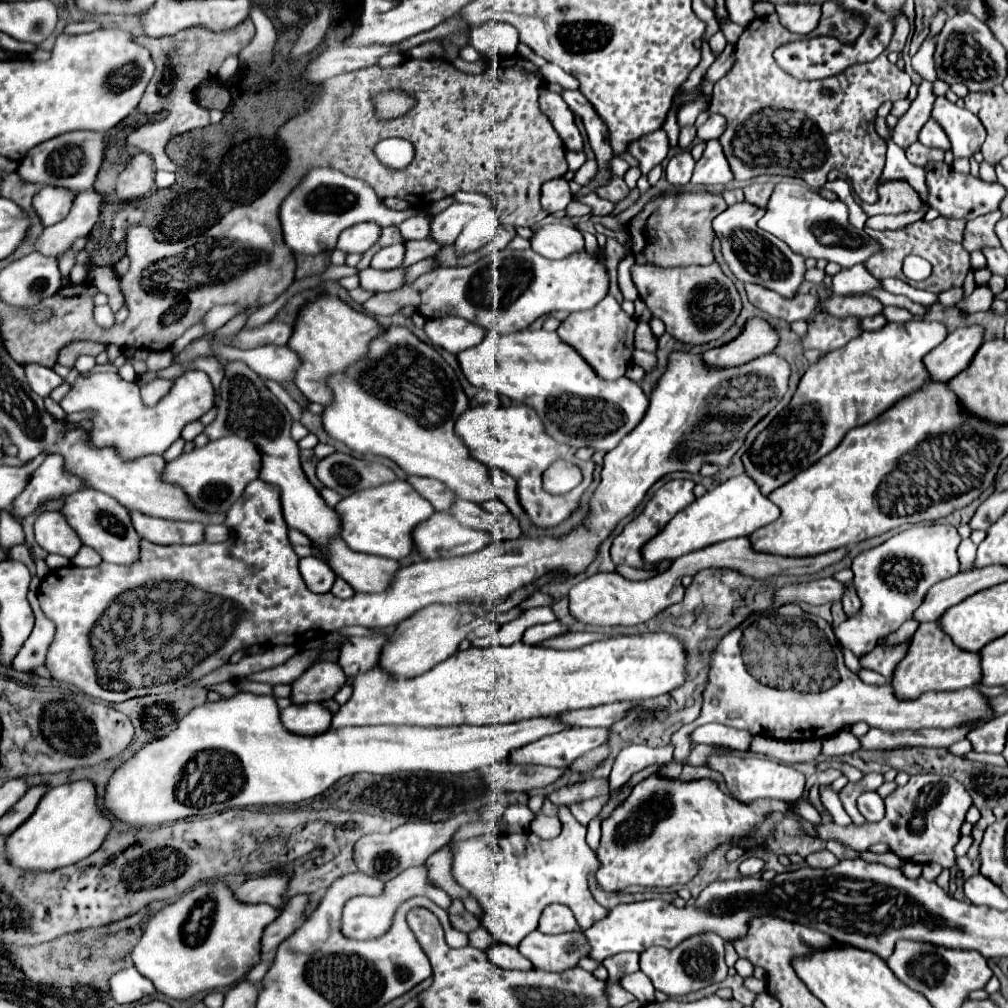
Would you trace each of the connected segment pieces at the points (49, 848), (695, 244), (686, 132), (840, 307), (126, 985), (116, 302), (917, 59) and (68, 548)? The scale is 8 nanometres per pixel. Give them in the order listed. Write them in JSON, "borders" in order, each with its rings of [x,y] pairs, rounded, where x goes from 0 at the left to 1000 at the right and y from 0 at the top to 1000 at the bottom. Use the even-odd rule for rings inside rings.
{"borders":[[[[79,773],[58,779],[42,791],[34,809],[8,830],[8,852],[24,864],[54,864],[91,848],[103,836],[109,822],[111,814],[97,801],[93,775]]],[[[677,191],[651,195],[639,205],[639,209],[635,209],[635,213],[631,213],[623,221],[627,235],[625,249],[631,255],[631,261],[647,261],[651,265],[702,263],[706,259],[706,217],[718,207],[718,197],[706,191]],[[688,231],[694,231],[694,237],[688,237]]],[[[682,125],[676,127],[676,141],[673,143],[676,148],[681,149],[686,147],[687,141],[690,136],[690,130],[691,129],[689,125]]],[[[825,295],[817,297],[815,305],[823,309],[825,314],[837,316],[837,314],[863,314],[863,313],[873,313],[877,303],[871,297],[865,295]]],[[[127,959],[111,967],[109,981],[111,981],[111,989],[123,997],[141,993],[143,989],[149,989],[155,985],[155,979],[151,977],[151,973],[141,969],[133,959]]],[[[100,264],[90,266],[86,269],[86,275],[88,280],[94,283],[99,290],[107,293],[111,309],[117,309],[123,303],[123,295],[119,291],[117,273],[115,273],[113,265]]],[[[919,39],[917,45],[913,47],[913,51],[905,57],[905,66],[907,70],[915,76],[915,78],[921,78],[921,80],[929,80],[929,68],[927,68],[927,41]]],[[[44,507],[38,511],[34,519],[34,531],[36,539],[48,547],[48,549],[58,549],[63,553],[73,553],[77,545],[81,543],[79,533],[75,527],[63,517],[60,507]]]]}

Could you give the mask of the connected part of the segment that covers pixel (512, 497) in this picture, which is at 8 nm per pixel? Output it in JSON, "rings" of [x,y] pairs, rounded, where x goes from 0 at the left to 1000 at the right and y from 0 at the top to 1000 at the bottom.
{"rings":[[[488,465],[486,471],[488,471],[492,493],[504,503],[504,507],[510,513],[516,513],[520,507],[518,507],[518,503],[514,499],[514,493],[512,493],[512,477],[506,471],[502,471],[500,467],[494,467],[494,465]]]}

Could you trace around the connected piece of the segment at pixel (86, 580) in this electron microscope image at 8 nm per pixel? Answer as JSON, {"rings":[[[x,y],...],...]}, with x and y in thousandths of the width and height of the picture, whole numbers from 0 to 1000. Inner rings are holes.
{"rings":[[[667,348],[663,352],[663,362],[661,362],[661,368],[657,370],[657,374],[653,376],[653,380],[649,382],[647,390],[645,390],[645,404],[637,416],[637,420],[631,422],[631,426],[627,430],[623,430],[617,439],[613,439],[611,445],[607,445],[605,449],[601,449],[599,453],[599,465],[597,465],[597,477],[587,493],[587,511],[585,515],[581,517],[579,523],[575,523],[573,527],[567,527],[565,531],[558,533],[558,535],[548,535],[548,533],[516,533],[516,535],[510,535],[510,537],[500,537],[500,539],[486,539],[484,543],[468,549],[468,551],[458,551],[458,553],[444,553],[444,555],[429,555],[429,557],[417,557],[417,559],[409,559],[405,563],[399,563],[391,576],[387,578],[387,582],[379,588],[353,588],[349,594],[335,594],[331,592],[329,588],[323,588],[323,590],[313,590],[313,588],[308,588],[306,582],[302,582],[302,574],[296,566],[296,551],[292,549],[288,537],[286,537],[286,523],[284,523],[284,517],[280,513],[280,501],[278,501],[278,485],[274,481],[268,481],[268,479],[262,479],[260,475],[254,475],[250,477],[244,487],[242,487],[242,493],[236,495],[228,507],[224,509],[224,517],[222,521],[230,527],[230,535],[220,539],[204,539],[203,537],[193,541],[153,541],[149,537],[139,537],[139,555],[131,561],[111,561],[111,559],[99,559],[97,563],[91,563],[91,564],[79,564],[79,563],[62,563],[62,564],[56,564],[56,566],[50,566],[40,582],[38,582],[38,596],[40,596],[40,602],[44,606],[44,610],[48,614],[54,616],[56,620],[56,632],[48,644],[48,652],[46,652],[46,662],[52,666],[54,674],[58,676],[65,676],[65,678],[71,678],[75,680],[77,684],[81,684],[85,689],[89,691],[97,691],[97,693],[103,693],[107,697],[117,697],[117,695],[125,695],[125,693],[131,693],[131,691],[141,691],[141,689],[149,689],[149,688],[165,688],[165,686],[173,686],[173,684],[181,684],[181,682],[187,682],[190,676],[202,672],[204,668],[216,664],[218,660],[222,660],[228,650],[236,644],[244,644],[248,640],[258,640],[258,642],[272,642],[272,640],[296,640],[298,636],[312,636],[312,634],[317,634],[321,632],[323,628],[327,628],[327,624],[337,624],[341,620],[359,620],[359,622],[387,622],[387,620],[395,620],[397,616],[409,612],[413,606],[425,602],[427,598],[456,598],[456,596],[464,596],[464,598],[484,598],[484,600],[494,600],[498,596],[502,596],[502,592],[506,588],[510,588],[512,584],[528,578],[530,574],[538,572],[540,568],[552,564],[552,563],[558,563],[560,568],[556,572],[550,572],[550,576],[558,574],[560,570],[571,570],[575,566],[579,566],[591,553],[591,545],[593,541],[603,533],[603,529],[611,523],[613,517],[617,517],[619,513],[623,513],[631,501],[637,499],[641,487],[659,471],[663,469],[669,469],[669,467],[683,467],[683,469],[692,469],[696,459],[708,459],[708,461],[714,461],[714,463],[722,463],[726,459],[726,453],[730,451],[730,447],[736,443],[742,428],[752,420],[756,418],[770,402],[772,398],[778,394],[778,390],[782,388],[782,376],[784,376],[784,364],[782,364],[782,358],[780,356],[774,356],[772,352],[768,350],[762,350],[762,352],[756,352],[744,360],[738,360],[734,364],[706,364],[702,360],[698,360],[696,352],[687,352],[687,350],[679,350],[679,348]],[[204,586],[208,590],[218,590],[222,594],[212,594],[212,592],[196,592],[196,588]],[[91,626],[97,626],[99,630],[93,634],[93,628]],[[101,626],[107,626],[107,630],[101,630]]]}

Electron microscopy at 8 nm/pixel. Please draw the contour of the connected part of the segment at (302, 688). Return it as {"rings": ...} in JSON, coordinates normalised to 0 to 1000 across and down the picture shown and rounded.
{"rings":[[[313,656],[290,678],[290,697],[319,697],[329,693],[343,678],[343,670],[333,656]]]}

